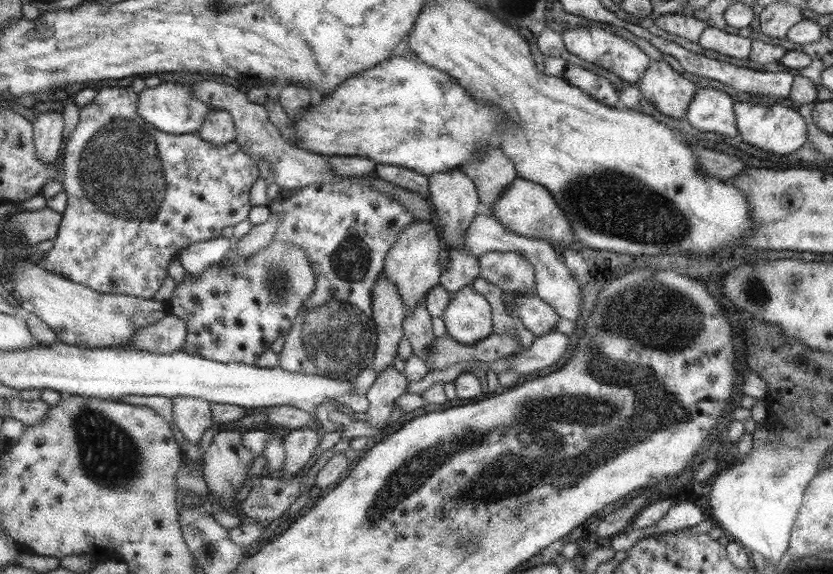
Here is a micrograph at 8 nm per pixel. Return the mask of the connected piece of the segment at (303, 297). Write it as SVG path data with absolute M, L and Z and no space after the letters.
M272 240L266 248L259 250L256 254L253 254L248 258L238 255L227 261L221 260L219 263L208 266L198 275L191 275L186 272L182 282L176 284L172 297L166 302L166 307L168 314L173 314L174 316L177 316L178 319L182 319L184 325L186 325L186 338L182 348L184 352L191 353L192 356L202 356L208 360L220 361L222 364L244 363L256 365L258 358L260 358L266 350L270 350L270 346L272 346L280 336L285 337L291 331L296 318L302 313L304 303L311 298L312 293L315 291L317 282L314 265L311 263L310 257L302 247L297 247L284 241Z

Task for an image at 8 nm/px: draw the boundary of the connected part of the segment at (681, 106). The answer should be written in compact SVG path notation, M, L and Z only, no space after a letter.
M664 61L653 63L644 72L637 88L660 113L682 119L687 116L688 108L698 91L694 82L682 77Z

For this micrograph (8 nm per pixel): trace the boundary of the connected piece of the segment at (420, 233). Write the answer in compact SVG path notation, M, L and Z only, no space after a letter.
M416 221L404 227L402 234L395 240L394 246L387 252L384 273L398 287L404 301L406 312L425 300L426 293L439 284L441 275L440 250L443 250L440 230L433 222Z

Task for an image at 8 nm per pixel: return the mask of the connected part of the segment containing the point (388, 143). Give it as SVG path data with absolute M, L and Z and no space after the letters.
M412 55L384 60L380 68L370 68L368 72L360 72L360 76L352 76L352 80L340 84L340 88L323 97L318 106L308 106L292 124L297 140L294 145L325 157L366 157L376 164L403 166L427 178L435 172L458 169L460 165L477 159L488 143L497 145L497 124L508 122L504 121L504 113L496 105L475 100L470 91L458 84L460 82L454 82L452 77L440 74L438 69L430 68Z

